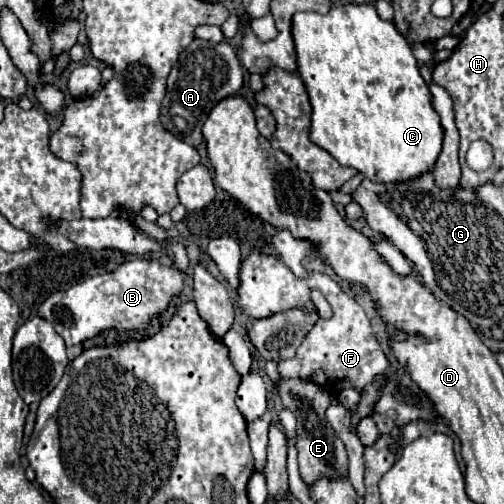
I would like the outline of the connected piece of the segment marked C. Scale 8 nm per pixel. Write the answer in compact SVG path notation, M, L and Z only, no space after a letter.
M334 4L326 14L318 14L318 12L296 12L292 16L292 38L294 38L294 46L296 46L296 60L298 60L298 76L302 78L308 98L310 98L310 106L312 106L312 128L310 128L310 140L314 144L318 144L320 148L328 150L340 164L344 166L352 166L358 172L362 172L368 180L372 182L402 182L402 180L410 180L416 178L428 170L432 170L440 148L442 148L442 126L440 126L440 118L434 112L432 104L430 104L430 92L426 82L422 80L420 72L418 72L418 62L412 56L410 44L404 40L404 36L400 36L400 32L396 32L396 26L392 22L386 22L378 16L374 4Z

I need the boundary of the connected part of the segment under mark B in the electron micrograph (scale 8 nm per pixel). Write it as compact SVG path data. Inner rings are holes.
M134 258L124 262L114 272L92 276L80 284L70 286L66 292L50 294L42 302L38 314L54 324L66 346L74 346L112 328L118 332L146 330L150 322L158 318L170 306L170 302L182 294L182 290L184 278L180 270L164 266L158 260Z

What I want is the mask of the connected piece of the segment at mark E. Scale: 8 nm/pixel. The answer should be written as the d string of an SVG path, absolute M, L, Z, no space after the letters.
M278 380L274 382L280 402L286 410L296 414L298 426L296 426L296 448L298 448L298 464L300 464L300 476L306 484L312 484L318 476L346 476L348 472L348 456L344 442L340 436L334 432L330 422L326 420L326 408L332 404L330 402L330 392L320 388L318 384L306 382L306 380Z

